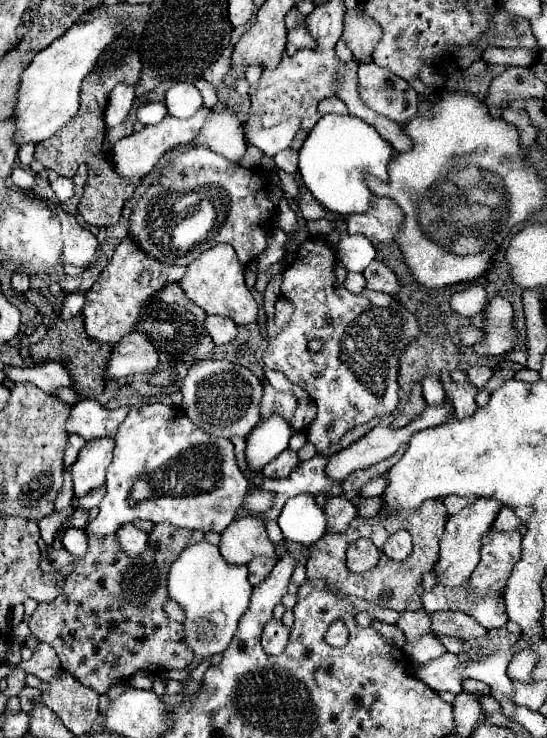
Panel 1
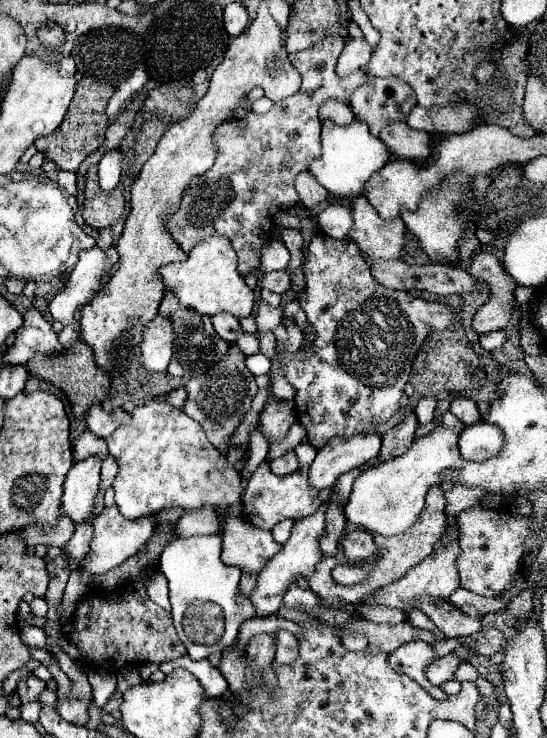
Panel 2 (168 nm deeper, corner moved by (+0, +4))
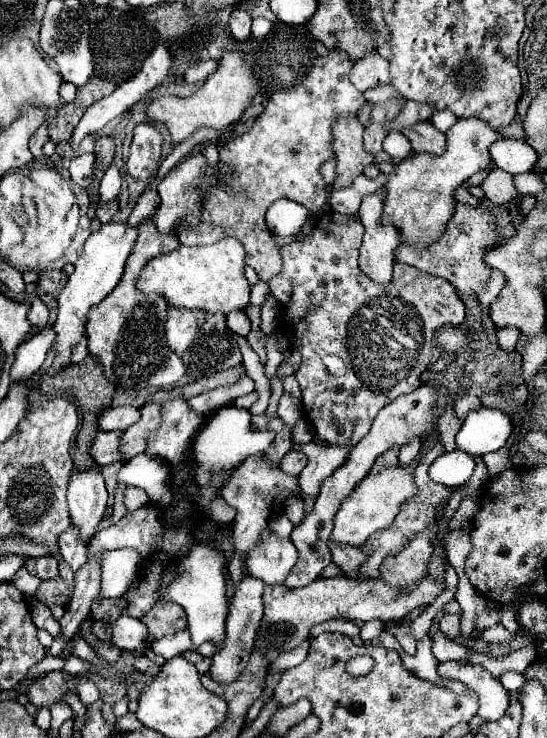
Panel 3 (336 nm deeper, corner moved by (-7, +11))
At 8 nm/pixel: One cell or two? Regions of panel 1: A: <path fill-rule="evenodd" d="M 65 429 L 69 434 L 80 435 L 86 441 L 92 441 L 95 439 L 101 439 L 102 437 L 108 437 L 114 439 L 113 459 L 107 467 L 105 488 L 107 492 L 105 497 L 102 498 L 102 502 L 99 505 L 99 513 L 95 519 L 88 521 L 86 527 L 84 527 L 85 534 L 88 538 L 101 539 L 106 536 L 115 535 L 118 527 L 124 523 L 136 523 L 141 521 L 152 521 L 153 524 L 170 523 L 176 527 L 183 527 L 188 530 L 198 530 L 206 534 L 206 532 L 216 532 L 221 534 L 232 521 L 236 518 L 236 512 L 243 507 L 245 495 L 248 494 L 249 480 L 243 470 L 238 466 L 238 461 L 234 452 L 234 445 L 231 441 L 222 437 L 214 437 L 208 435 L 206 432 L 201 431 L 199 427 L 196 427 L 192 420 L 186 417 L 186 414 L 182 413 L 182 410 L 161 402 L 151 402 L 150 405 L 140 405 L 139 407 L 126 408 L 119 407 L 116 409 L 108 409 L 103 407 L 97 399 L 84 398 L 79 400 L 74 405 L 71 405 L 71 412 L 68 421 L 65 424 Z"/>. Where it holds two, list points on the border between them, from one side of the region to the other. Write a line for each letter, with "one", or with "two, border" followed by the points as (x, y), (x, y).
A: two, border (129, 408), (120, 423), (113, 438)

